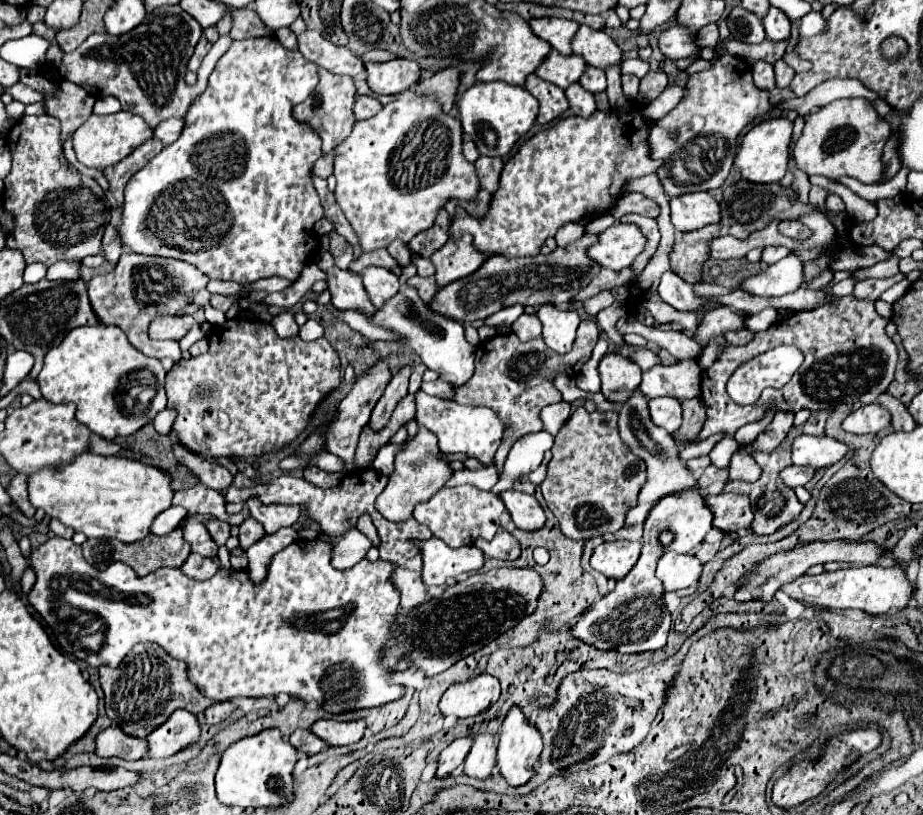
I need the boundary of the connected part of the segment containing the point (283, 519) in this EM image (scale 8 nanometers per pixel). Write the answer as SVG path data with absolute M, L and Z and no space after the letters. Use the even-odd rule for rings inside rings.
M249 499L247 503L251 517L257 519L267 533L277 533L283 527L291 527L297 523L299 515L301 515L301 507L293 505L293 507L281 507L281 505L273 505L273 507L265 507L263 503L257 503L257 499Z

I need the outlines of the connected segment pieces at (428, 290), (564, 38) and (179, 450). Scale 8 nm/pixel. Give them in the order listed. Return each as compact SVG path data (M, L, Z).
M419 275L407 279L407 285L409 285L409 287L415 287L417 293L419 293L419 297L421 297L425 303L429 303L429 299L433 299L433 295L435 295L437 289L439 289L433 277L419 277Z
M531 19L531 29L537 37L547 41L561 55L571 55L571 39L577 33L579 25L567 19Z
M175 443L173 451L175 451L175 457L183 465L187 465L207 487L211 487L215 491L225 491L233 483L233 475L225 467L215 465L199 455L193 455L191 451L185 451L185 447L181 447L179 443Z

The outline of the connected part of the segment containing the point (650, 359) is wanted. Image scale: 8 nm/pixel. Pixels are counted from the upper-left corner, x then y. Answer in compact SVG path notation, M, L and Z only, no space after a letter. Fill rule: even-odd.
M637 349L635 353L629 355L629 359L633 359L633 363L637 363L641 367L641 371L647 371L649 367L659 363L659 357L655 353L651 353L649 349Z

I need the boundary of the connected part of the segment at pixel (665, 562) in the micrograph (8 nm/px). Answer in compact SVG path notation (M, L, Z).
M667 551L657 563L657 577L665 583L665 591L687 589L689 585L697 583L703 573L703 563L695 555L679 555Z

